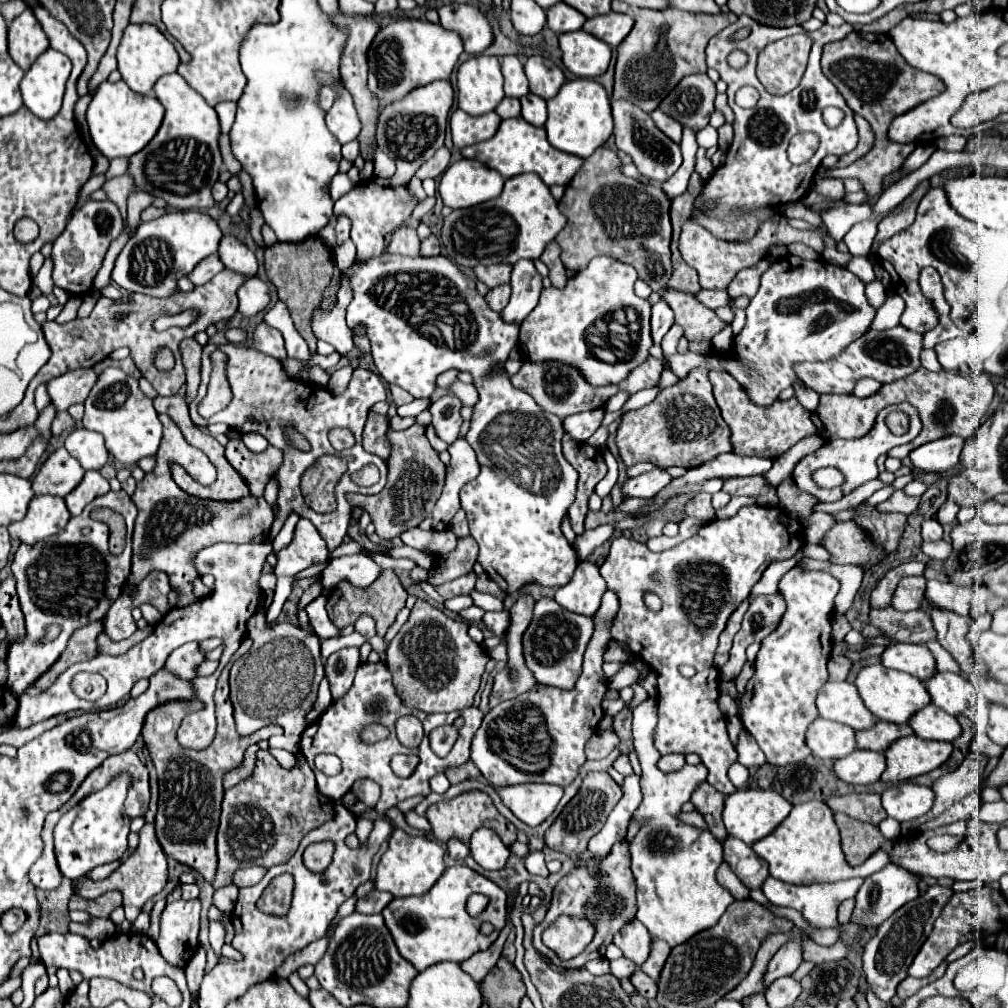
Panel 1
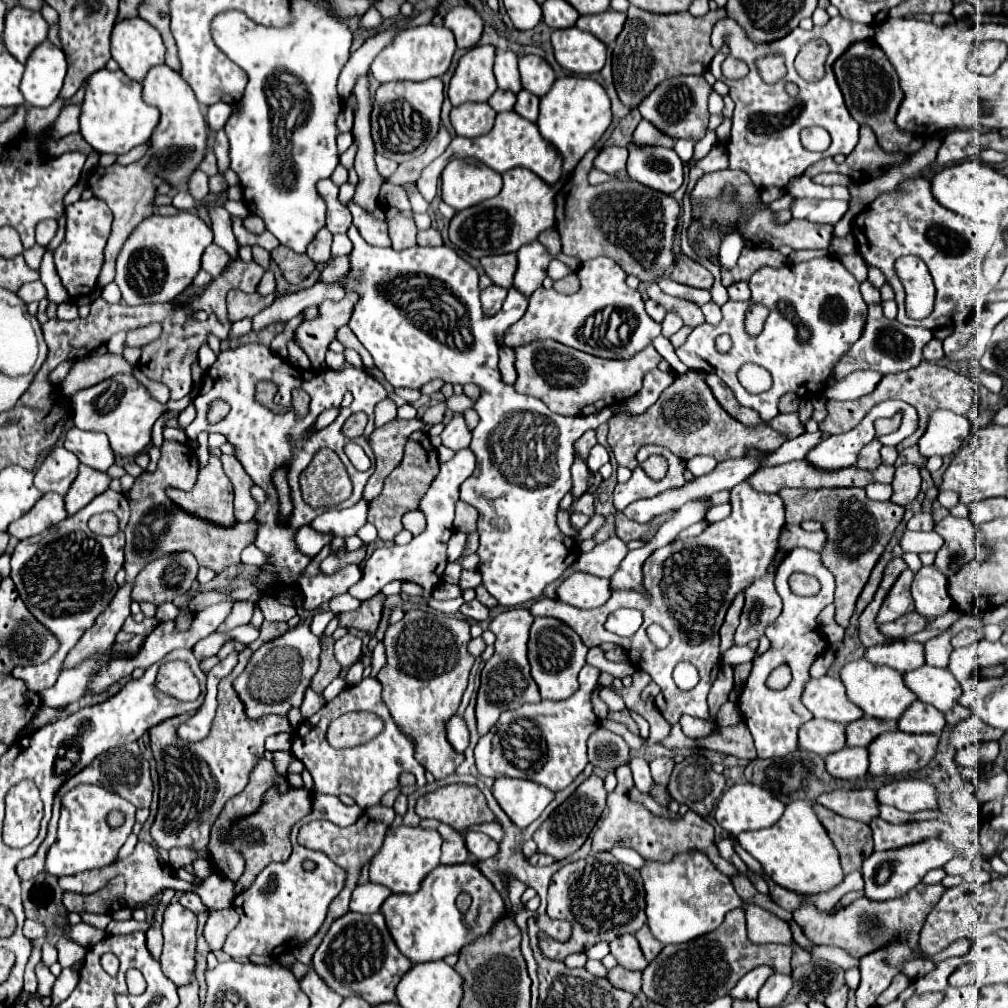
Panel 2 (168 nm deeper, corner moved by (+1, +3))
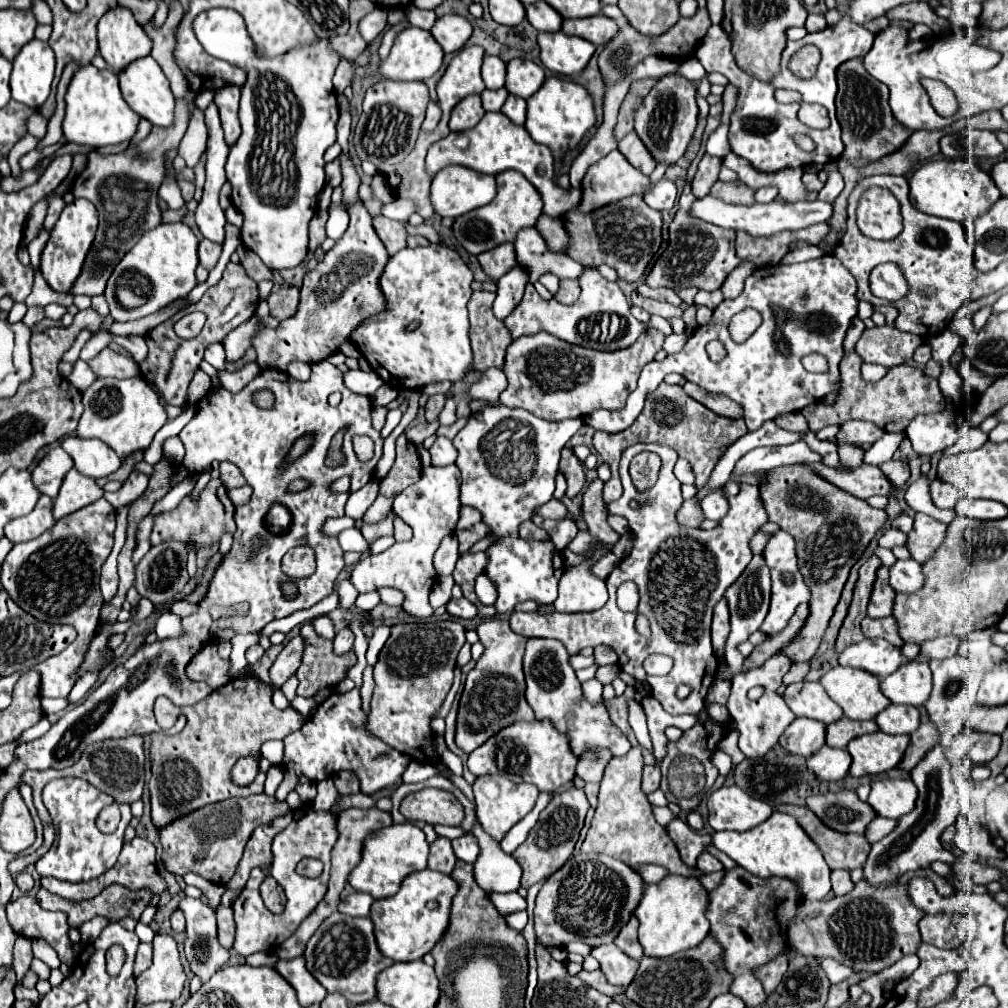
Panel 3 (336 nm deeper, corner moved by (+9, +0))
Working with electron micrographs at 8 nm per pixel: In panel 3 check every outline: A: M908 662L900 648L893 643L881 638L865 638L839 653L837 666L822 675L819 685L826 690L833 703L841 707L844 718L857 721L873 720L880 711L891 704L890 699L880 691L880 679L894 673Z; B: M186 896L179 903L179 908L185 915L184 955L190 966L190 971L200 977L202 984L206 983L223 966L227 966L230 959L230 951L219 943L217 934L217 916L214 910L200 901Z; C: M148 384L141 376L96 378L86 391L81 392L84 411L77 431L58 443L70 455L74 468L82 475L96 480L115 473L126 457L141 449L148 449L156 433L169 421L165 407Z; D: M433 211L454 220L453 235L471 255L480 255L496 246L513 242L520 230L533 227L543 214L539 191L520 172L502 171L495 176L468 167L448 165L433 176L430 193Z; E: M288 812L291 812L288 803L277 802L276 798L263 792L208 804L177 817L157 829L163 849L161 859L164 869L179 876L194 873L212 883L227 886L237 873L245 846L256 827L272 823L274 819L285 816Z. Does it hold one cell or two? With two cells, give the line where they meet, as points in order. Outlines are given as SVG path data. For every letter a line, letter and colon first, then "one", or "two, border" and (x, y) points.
A: two, border (837, 664), (860, 668), (880, 678)
B: one
C: two, border (74, 434), (85, 438), (95, 437), (103, 440), (122, 460)
D: two, border (495, 176), (496, 194), (493, 198), (486, 204), (469, 210), (454, 220)
E: one

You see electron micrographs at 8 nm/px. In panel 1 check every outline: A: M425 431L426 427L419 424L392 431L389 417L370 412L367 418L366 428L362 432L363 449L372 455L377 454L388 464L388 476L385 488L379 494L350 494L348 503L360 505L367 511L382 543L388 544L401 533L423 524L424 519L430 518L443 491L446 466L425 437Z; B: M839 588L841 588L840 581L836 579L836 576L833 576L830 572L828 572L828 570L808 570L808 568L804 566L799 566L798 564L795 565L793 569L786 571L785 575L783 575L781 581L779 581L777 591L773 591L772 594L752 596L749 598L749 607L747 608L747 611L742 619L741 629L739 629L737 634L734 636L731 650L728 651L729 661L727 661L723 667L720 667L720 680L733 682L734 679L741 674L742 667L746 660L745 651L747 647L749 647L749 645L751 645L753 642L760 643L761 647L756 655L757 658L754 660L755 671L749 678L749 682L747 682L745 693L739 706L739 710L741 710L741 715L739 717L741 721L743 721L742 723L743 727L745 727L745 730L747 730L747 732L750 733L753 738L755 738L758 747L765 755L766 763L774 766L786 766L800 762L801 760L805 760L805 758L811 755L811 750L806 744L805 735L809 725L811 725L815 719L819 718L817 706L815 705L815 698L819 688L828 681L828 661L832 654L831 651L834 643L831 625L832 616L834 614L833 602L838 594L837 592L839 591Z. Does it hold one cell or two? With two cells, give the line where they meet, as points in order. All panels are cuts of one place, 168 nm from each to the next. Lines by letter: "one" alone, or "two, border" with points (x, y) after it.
A: two, border (390, 430), (387, 437), (391, 445), (391, 451), (387, 462)
B: two, border (777, 590), (784, 600), (785, 610), (775, 628), (759, 642)

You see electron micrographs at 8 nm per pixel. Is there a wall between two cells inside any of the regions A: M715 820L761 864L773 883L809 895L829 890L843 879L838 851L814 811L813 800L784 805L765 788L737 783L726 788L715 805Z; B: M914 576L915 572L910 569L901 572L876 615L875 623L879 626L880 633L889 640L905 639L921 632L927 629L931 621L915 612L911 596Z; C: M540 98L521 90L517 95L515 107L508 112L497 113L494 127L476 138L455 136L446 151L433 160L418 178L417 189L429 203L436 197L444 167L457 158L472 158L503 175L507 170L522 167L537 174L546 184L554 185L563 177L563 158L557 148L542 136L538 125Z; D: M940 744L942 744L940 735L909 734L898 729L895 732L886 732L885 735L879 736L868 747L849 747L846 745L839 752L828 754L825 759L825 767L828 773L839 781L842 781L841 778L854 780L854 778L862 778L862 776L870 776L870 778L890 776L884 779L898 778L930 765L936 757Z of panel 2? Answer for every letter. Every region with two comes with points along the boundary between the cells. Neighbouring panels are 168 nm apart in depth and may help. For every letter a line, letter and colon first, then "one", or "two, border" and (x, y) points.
A: two, border (785, 805), (783, 812), (772, 825), (762, 829), (743, 831), (735, 837)
B: two, border (914, 611), (904, 613), (899, 618), (882, 623), (879, 626)
C: two, border (512, 109), (526, 119), (535, 122)
D: two, border (867, 747), (869, 757), (867, 771), (869, 775)

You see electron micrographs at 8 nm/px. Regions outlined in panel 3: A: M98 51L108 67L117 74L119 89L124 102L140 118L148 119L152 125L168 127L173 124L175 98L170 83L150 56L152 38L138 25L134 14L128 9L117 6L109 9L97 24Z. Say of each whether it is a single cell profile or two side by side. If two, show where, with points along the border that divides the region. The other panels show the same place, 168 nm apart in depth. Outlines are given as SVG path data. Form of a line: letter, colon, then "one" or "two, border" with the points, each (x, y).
A: two, border (149, 56), (136, 58), (117, 74)

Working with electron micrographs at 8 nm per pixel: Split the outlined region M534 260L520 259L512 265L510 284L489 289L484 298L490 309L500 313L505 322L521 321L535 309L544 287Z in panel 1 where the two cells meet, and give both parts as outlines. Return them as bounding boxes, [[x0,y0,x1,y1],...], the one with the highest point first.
[[500,259,544,322],[484,284,511,313]]

